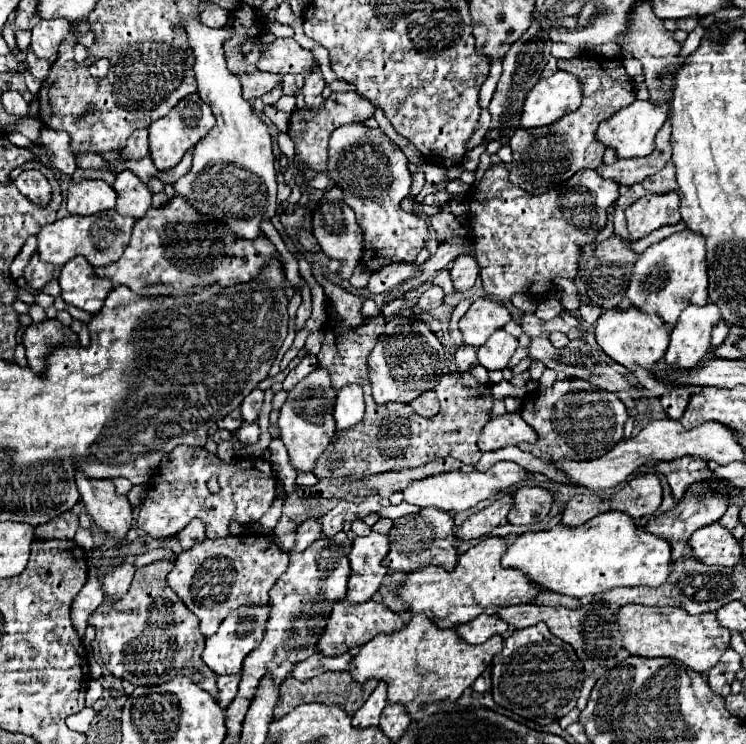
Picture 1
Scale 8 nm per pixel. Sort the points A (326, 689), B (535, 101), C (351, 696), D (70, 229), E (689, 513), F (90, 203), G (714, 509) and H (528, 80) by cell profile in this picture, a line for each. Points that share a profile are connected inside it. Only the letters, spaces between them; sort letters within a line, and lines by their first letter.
A C
B
D
E G
F
H

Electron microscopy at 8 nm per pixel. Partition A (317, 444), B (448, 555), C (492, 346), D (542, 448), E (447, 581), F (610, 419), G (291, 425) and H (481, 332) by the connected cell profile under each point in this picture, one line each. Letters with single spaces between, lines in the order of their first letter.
A G
B
C
D F
E
H

